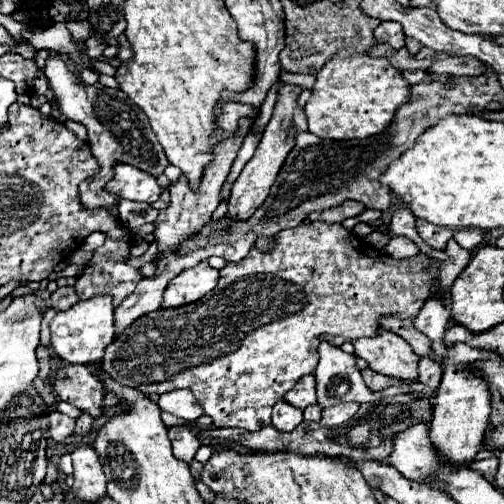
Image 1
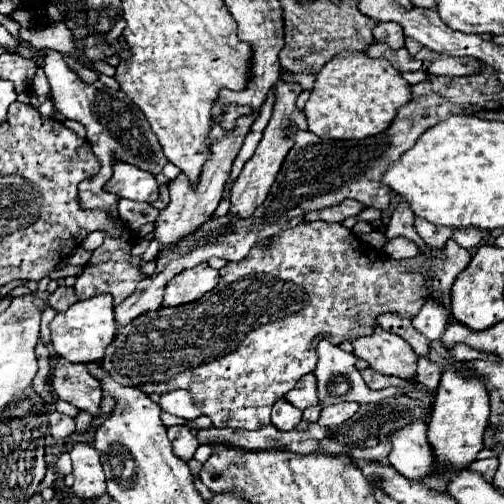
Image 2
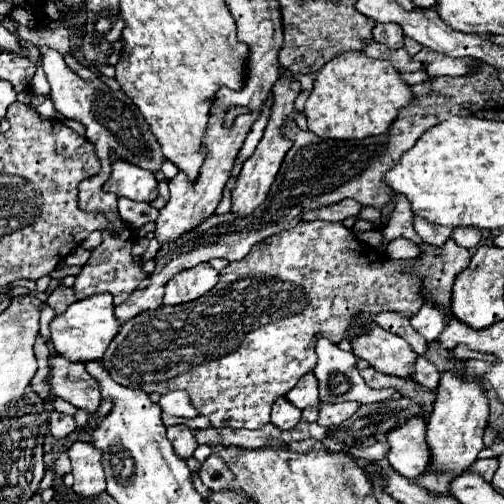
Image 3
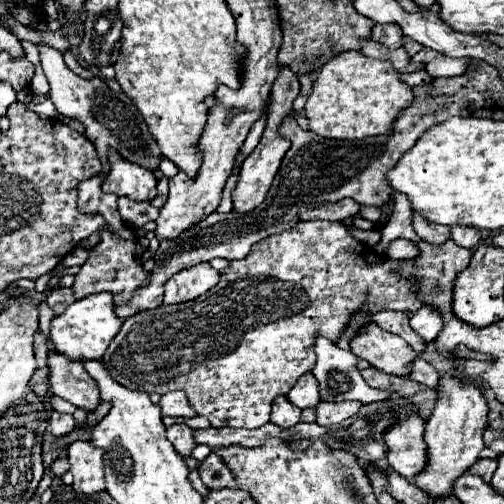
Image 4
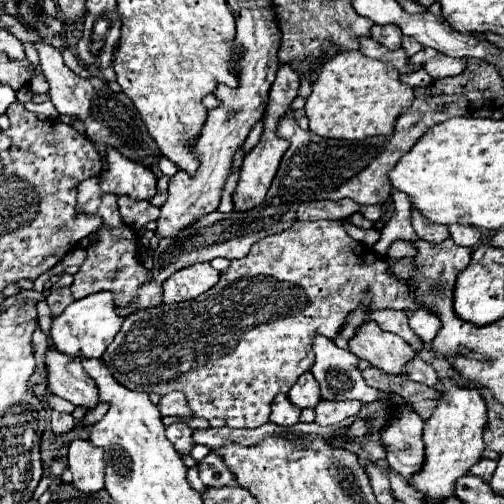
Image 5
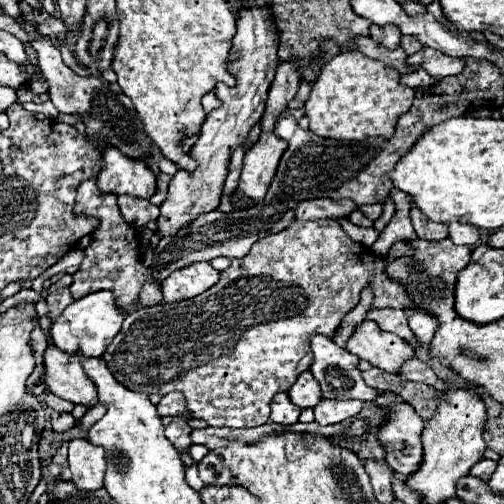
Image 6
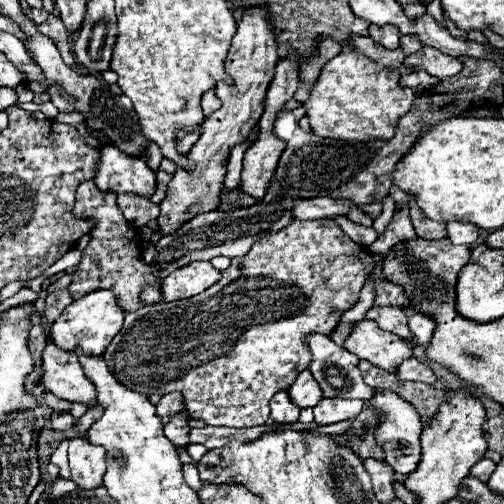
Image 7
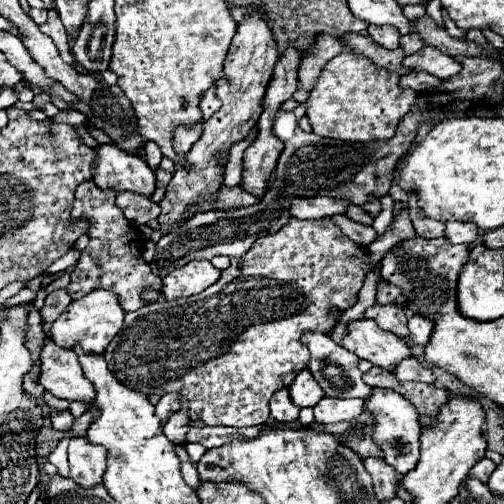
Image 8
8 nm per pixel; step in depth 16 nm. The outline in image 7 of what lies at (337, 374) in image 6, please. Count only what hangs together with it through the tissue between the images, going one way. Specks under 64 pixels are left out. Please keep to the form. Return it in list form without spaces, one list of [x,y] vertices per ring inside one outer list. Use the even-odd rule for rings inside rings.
[[[312,334],[308,336],[308,346],[312,350],[312,364],[310,364],[310,372],[316,378],[316,382],[320,384],[324,398],[360,398],[360,400],[372,400],[372,396],[376,394],[374,388],[370,388],[368,384],[364,384],[362,380],[362,372],[358,370],[358,356],[348,352],[346,348],[340,348],[338,344],[334,344],[334,340],[330,336],[324,334]],[[328,368],[336,368],[338,372],[332,374],[332,378],[326,378]]]

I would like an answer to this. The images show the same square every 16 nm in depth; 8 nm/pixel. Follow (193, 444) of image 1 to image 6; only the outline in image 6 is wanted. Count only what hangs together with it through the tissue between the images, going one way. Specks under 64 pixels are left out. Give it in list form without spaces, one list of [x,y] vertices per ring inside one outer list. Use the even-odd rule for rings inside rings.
[[[176,416],[172,420],[172,424],[166,426],[166,438],[174,444],[174,448],[178,452],[188,452],[190,450],[190,446],[192,446],[190,432],[192,432],[192,428],[186,424],[186,420],[182,416]]]

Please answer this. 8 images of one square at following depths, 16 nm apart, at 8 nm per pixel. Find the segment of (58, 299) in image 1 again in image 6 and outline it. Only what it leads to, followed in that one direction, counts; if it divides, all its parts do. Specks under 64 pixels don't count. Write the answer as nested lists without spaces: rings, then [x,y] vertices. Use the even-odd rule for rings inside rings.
[[[60,288],[60,290],[50,292],[48,298],[46,298],[46,302],[50,306],[50,320],[54,320],[54,318],[58,318],[64,312],[64,308],[68,304],[74,302],[74,298],[72,298],[72,294],[70,294],[68,288]]]

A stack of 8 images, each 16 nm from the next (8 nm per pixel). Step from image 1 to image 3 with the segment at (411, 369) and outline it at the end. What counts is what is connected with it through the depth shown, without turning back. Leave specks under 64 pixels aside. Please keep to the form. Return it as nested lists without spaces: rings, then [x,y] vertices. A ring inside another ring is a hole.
[[[372,326],[370,334],[352,340],[352,348],[358,358],[366,360],[378,372],[412,378],[416,352],[412,352],[404,338],[382,330],[380,326]]]

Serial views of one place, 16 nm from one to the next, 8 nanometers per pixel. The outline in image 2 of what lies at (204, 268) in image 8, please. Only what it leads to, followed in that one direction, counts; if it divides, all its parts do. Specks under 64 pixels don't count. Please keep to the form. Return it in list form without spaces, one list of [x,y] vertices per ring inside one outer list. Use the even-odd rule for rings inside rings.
[[[202,262],[190,270],[180,272],[168,282],[162,306],[180,306],[198,300],[200,296],[210,292],[216,284],[218,284],[218,270],[210,268],[208,262]]]

